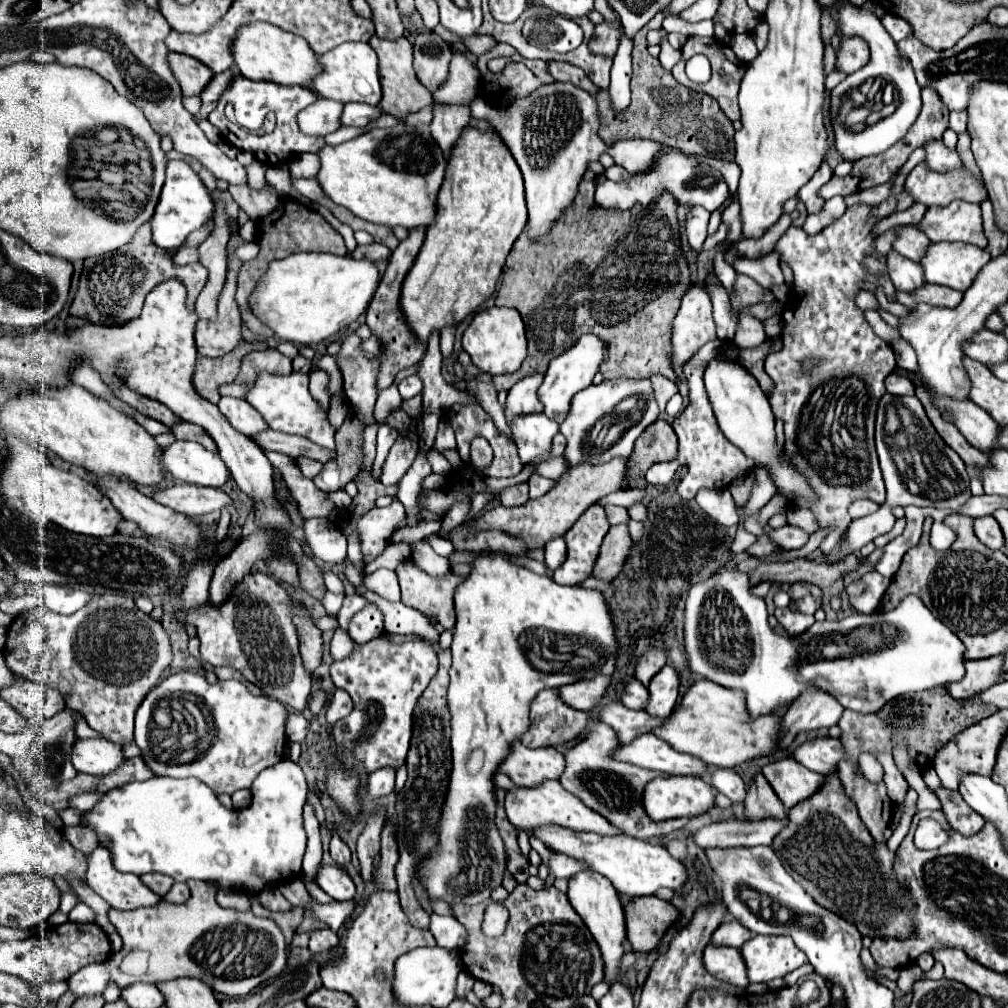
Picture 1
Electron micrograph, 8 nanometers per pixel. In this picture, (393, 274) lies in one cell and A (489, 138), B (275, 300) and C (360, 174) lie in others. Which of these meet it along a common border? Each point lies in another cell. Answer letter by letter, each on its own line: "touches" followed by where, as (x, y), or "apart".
A: touches (400, 291)
B: touches (373, 295)
C: touches (417, 226)

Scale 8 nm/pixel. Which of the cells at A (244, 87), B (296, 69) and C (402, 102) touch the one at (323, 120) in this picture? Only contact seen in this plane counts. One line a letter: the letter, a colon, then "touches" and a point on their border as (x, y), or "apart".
A: touches (298, 123)
B: apart
C: apart

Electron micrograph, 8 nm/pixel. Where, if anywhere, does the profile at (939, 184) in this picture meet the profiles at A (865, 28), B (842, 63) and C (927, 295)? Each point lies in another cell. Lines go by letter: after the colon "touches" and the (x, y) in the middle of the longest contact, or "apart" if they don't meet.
A: apart
B: apart
C: apart

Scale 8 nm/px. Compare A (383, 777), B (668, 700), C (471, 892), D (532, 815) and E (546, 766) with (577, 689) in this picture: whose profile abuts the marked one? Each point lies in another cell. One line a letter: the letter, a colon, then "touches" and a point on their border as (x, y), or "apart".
A: apart
B: apart
C: touches (583, 679)
D: apart
E: apart

